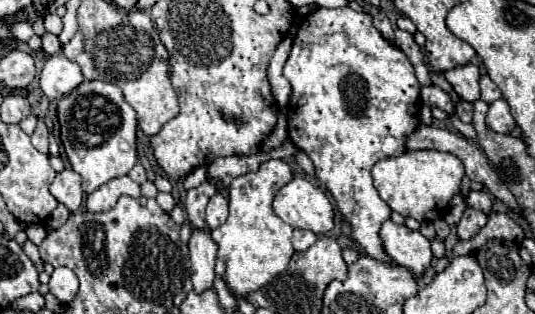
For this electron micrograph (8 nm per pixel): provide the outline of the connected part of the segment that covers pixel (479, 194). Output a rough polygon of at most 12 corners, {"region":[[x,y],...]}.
{"region":[[471,191],[467,205],[489,215],[493,201],[485,191]]}

